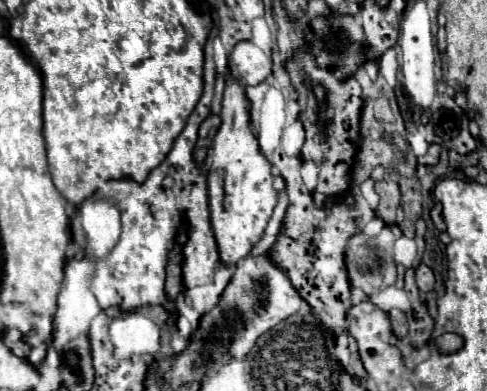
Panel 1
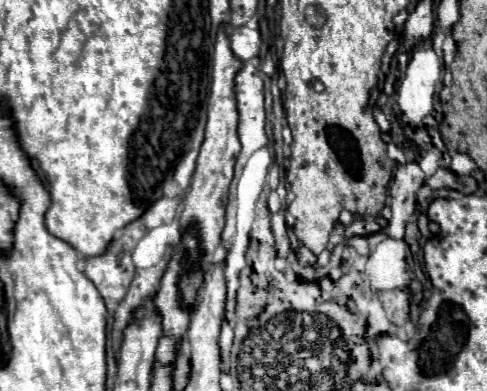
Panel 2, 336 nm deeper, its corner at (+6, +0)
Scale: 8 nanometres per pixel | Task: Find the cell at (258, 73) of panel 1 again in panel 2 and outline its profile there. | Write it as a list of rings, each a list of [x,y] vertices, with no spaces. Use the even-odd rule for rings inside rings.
[[[248,26],[232,28],[230,48],[232,48],[234,56],[238,60],[242,60],[242,62],[258,56],[258,50],[260,50],[260,34],[258,34],[258,30],[252,30]]]

